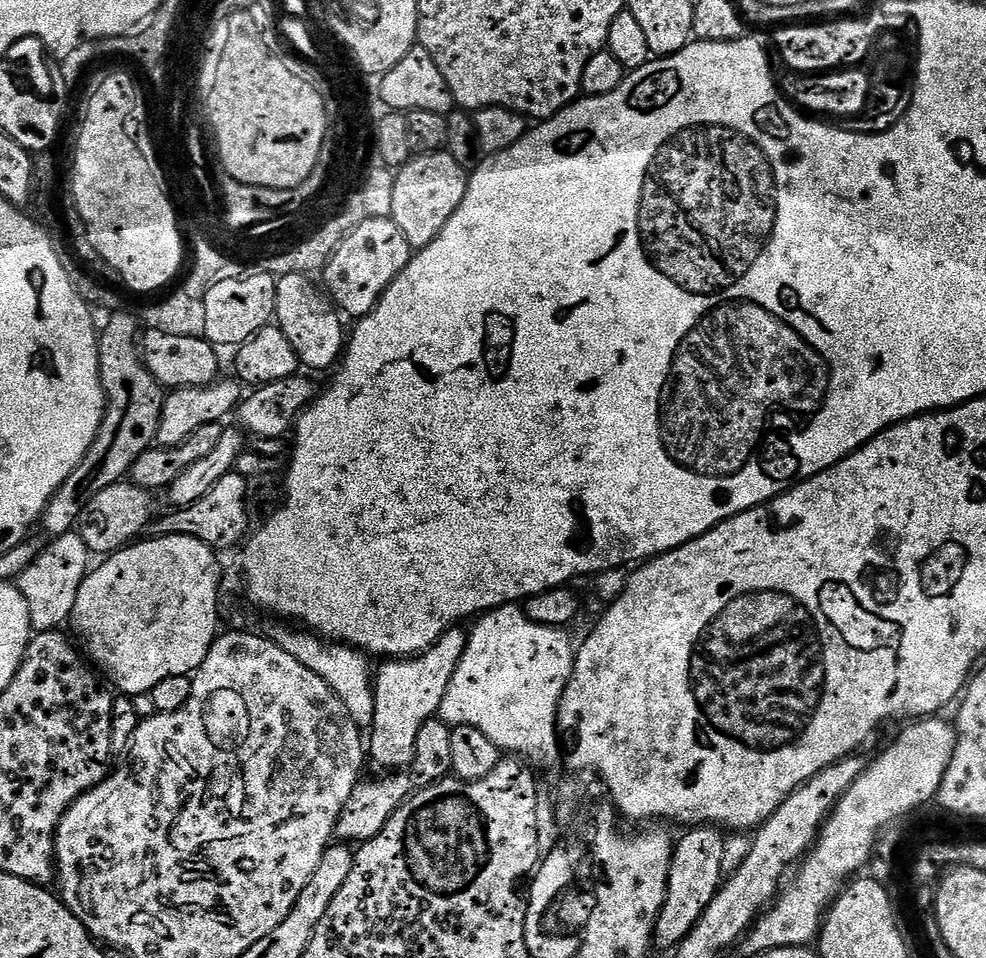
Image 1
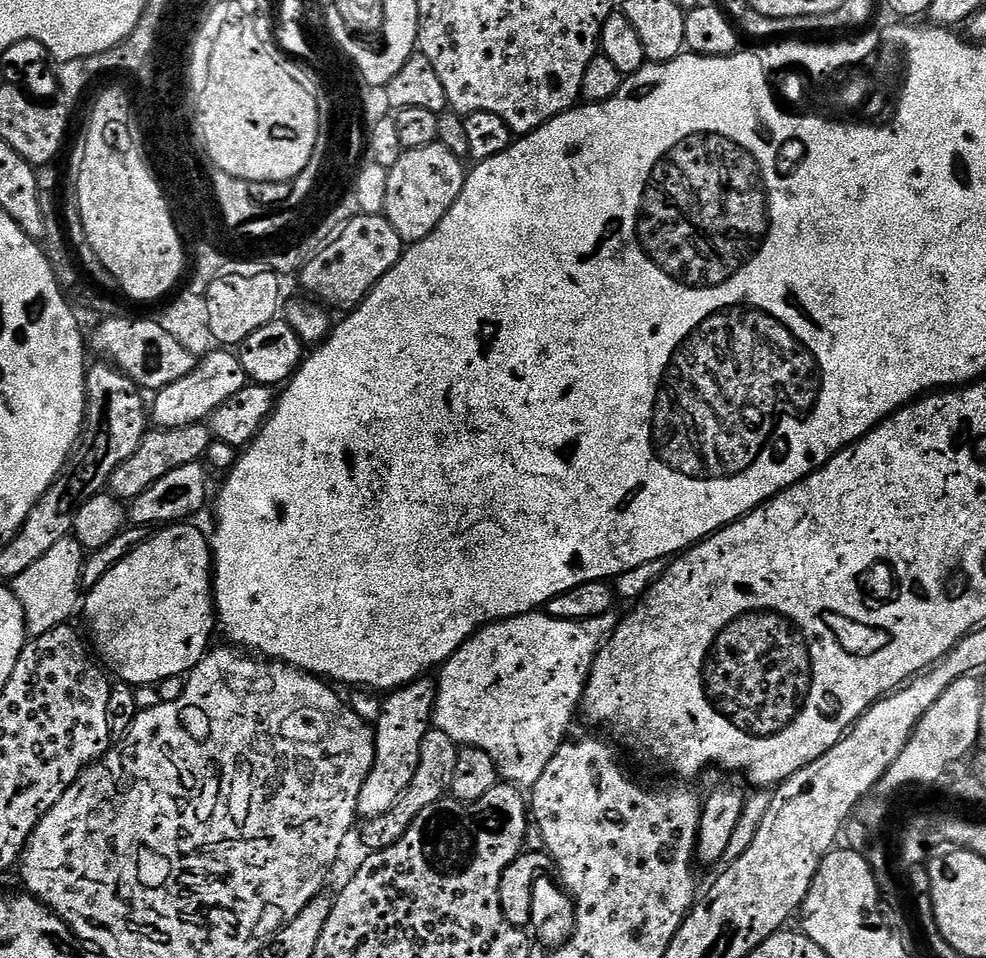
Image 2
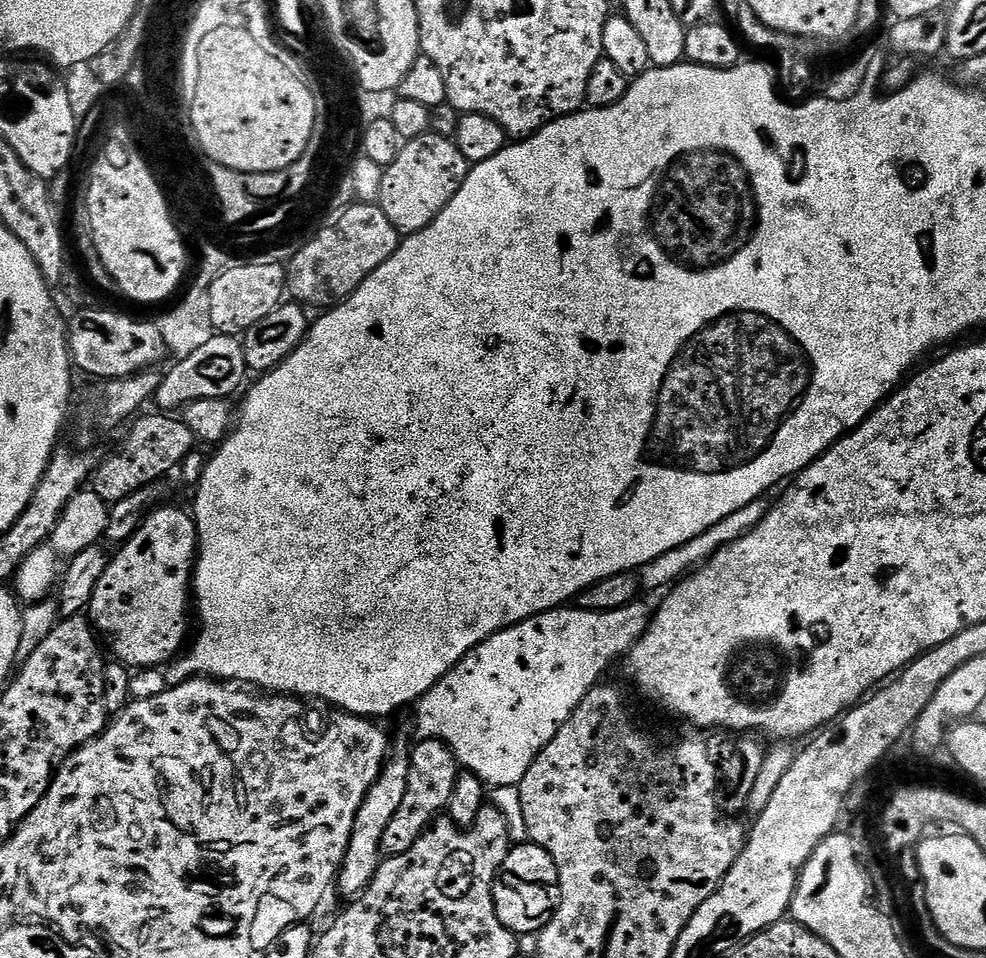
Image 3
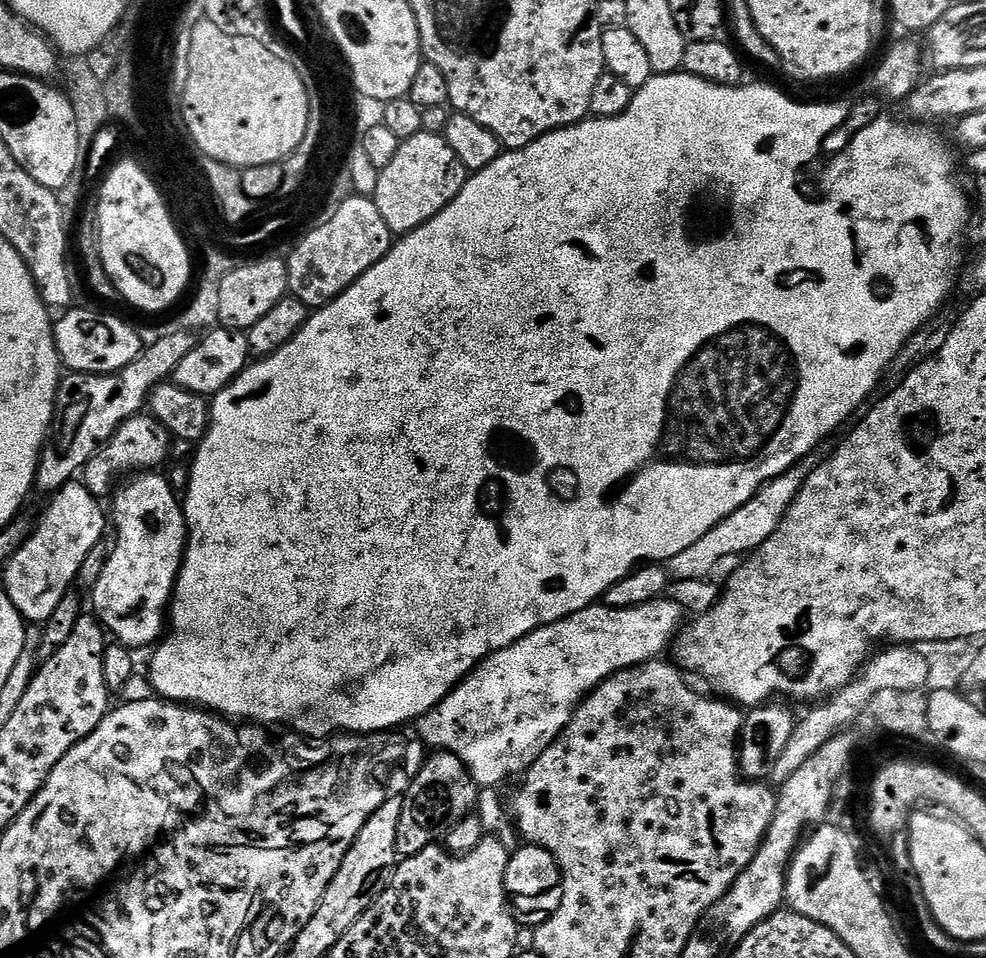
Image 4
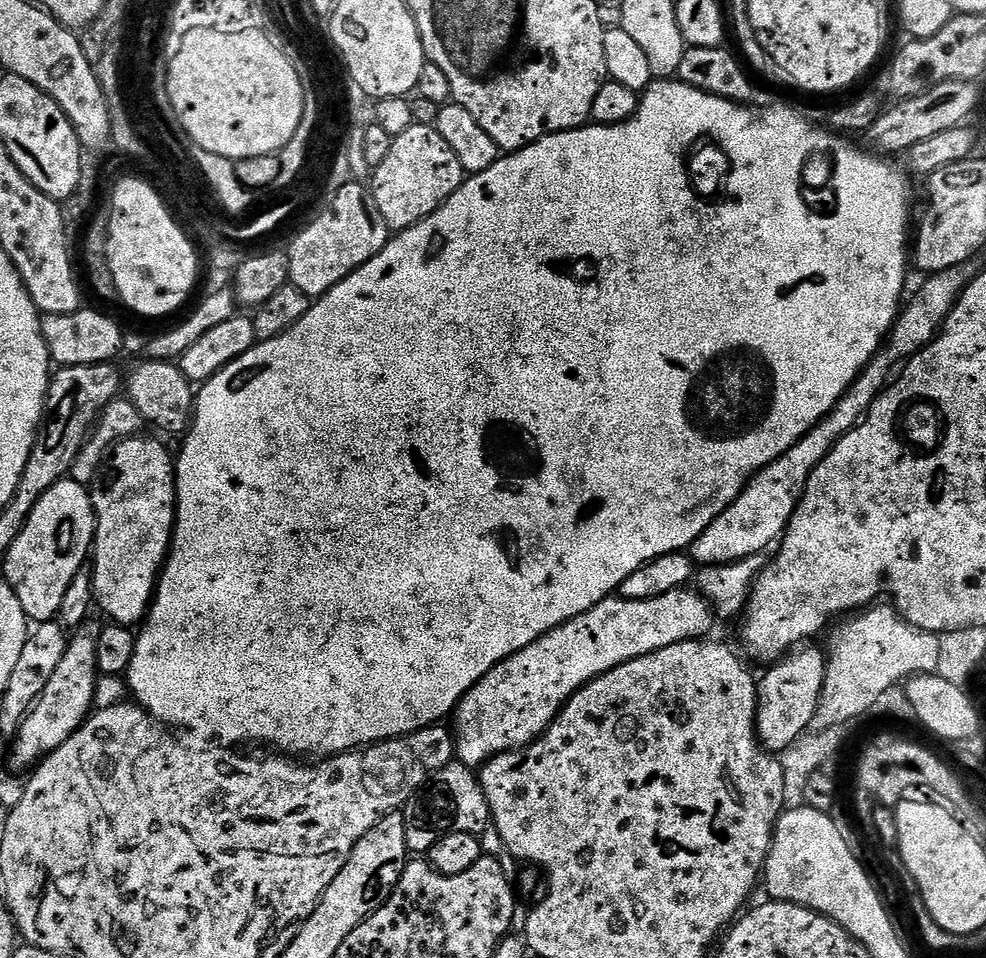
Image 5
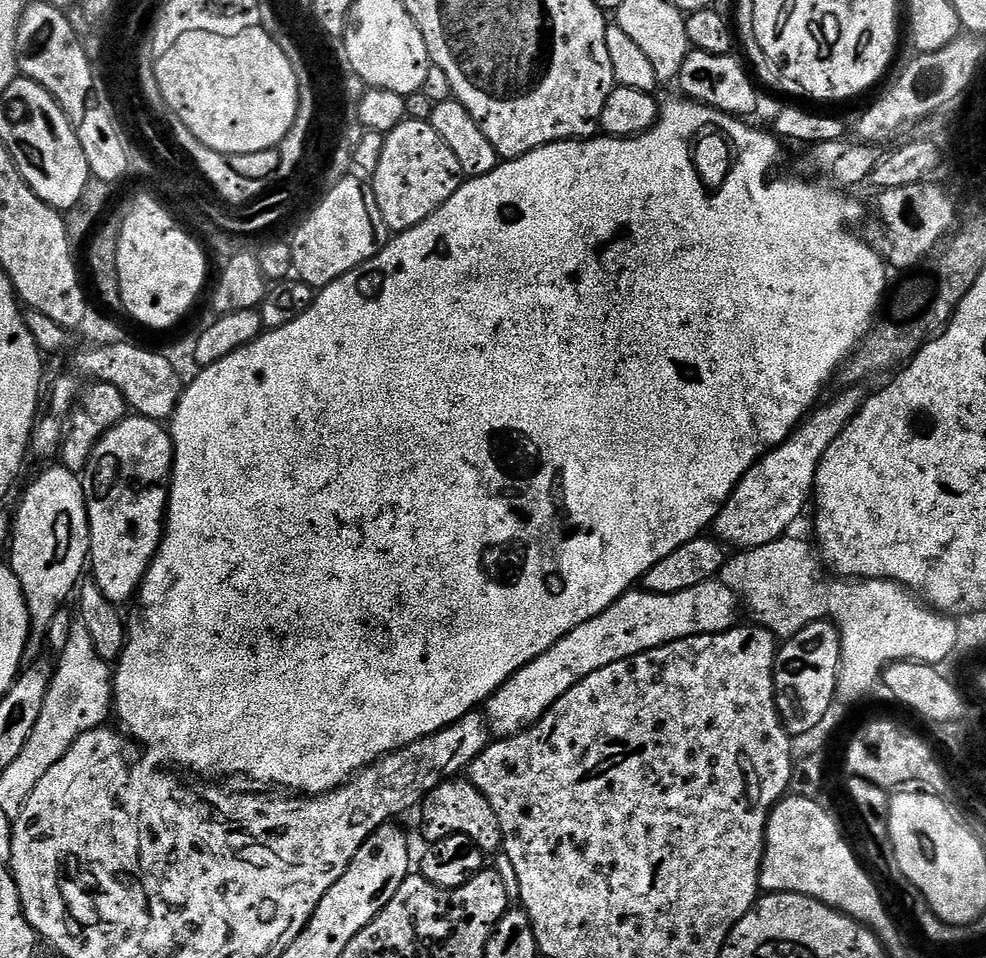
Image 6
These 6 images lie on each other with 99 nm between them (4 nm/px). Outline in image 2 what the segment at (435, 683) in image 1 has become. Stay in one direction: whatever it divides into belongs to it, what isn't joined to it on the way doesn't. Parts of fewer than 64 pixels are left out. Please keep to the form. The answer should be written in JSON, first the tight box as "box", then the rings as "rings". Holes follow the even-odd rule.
{"box":[357,678,436,820],"rings":[[[421,678],[383,697],[380,717],[374,720],[374,766],[370,774],[366,774],[366,782],[362,782],[362,791],[358,793],[357,817],[369,820],[381,816],[390,810],[390,806],[394,806],[394,802],[398,802],[402,790],[414,782],[414,774],[424,749],[424,739],[433,727],[432,711],[436,709],[436,684],[430,681],[431,679]]]}

